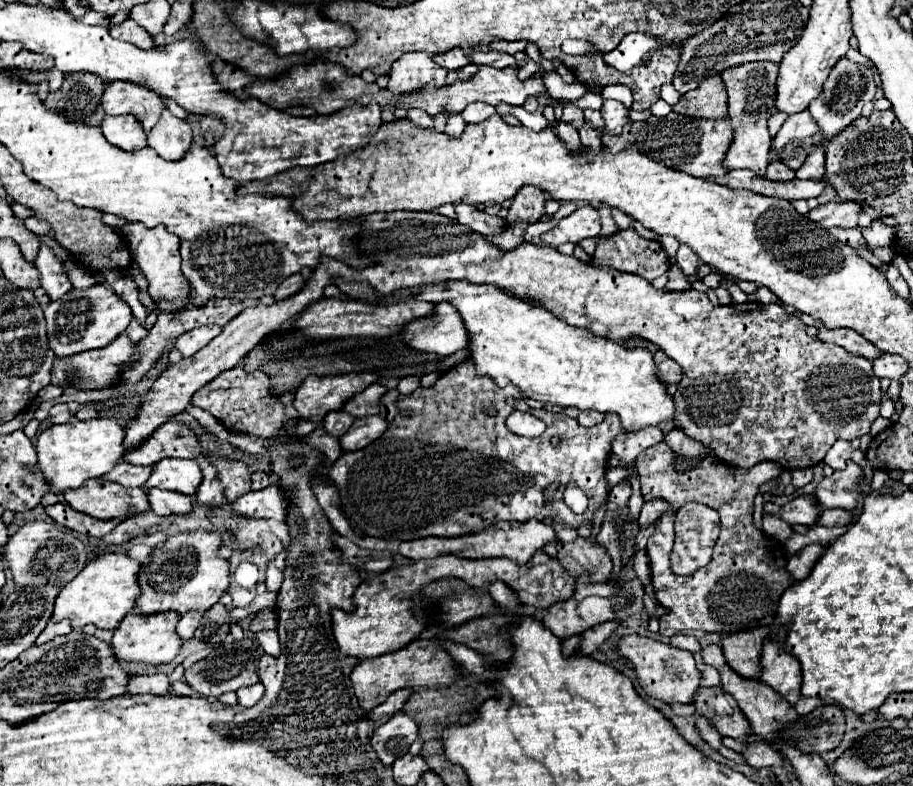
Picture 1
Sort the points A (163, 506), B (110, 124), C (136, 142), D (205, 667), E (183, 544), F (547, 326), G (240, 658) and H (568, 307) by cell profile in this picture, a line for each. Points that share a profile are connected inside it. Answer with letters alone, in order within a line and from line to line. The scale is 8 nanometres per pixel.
A
B C
D G
E
F
H

